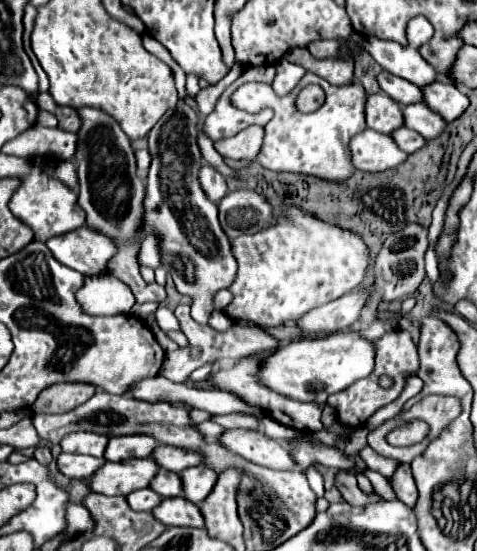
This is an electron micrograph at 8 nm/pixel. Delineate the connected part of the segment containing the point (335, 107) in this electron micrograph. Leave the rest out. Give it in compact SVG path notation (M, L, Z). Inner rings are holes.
M305 73L303 79L297 83L297 87L287 95L277 95L269 83L245 83L241 85L233 97L231 103L247 113L259 113L263 109L273 111L273 121L269 121L263 137L261 151L257 155L257 161L271 169L271 171L293 171L293 173L305 173L305 175L317 175L331 181L345 181L353 175L355 167L351 165L351 153L347 151L347 141L351 135L363 131L365 125L365 89L355 79L347 85L331 85L329 81L321 79L315 73ZM305 85L319 85L325 91L325 103L313 111L313 113L297 113L293 101L297 93Z

